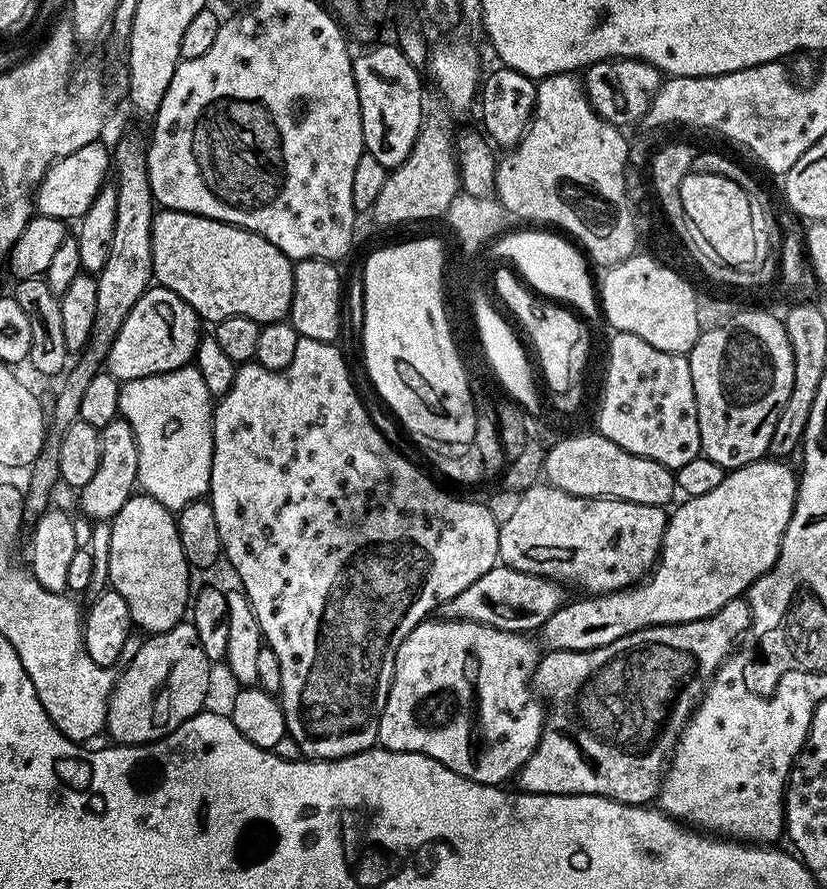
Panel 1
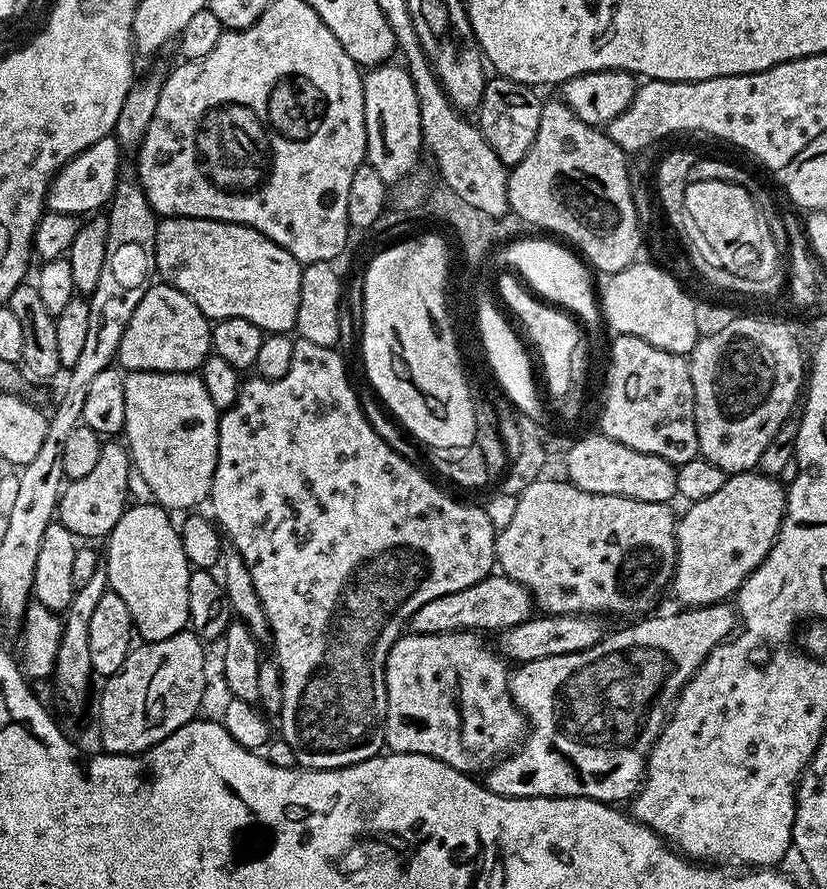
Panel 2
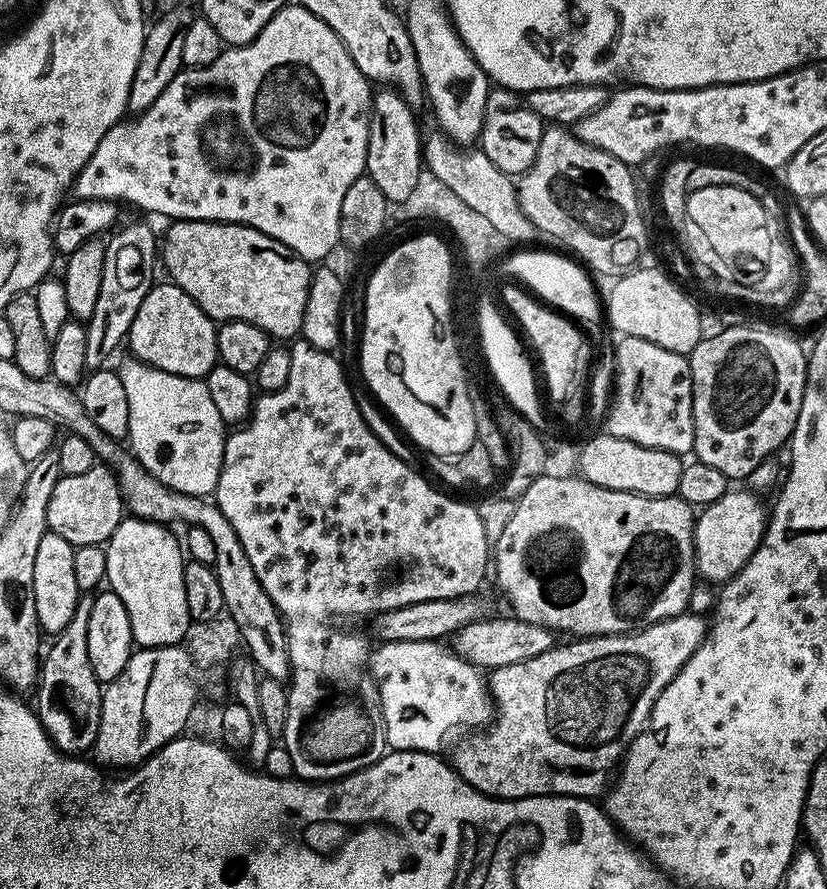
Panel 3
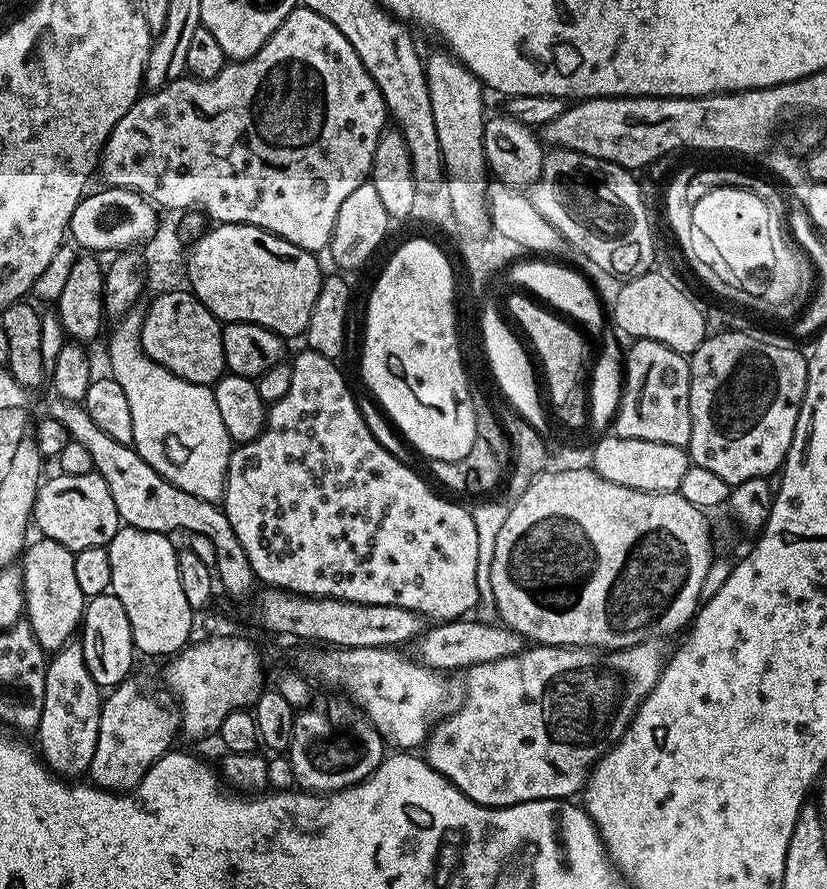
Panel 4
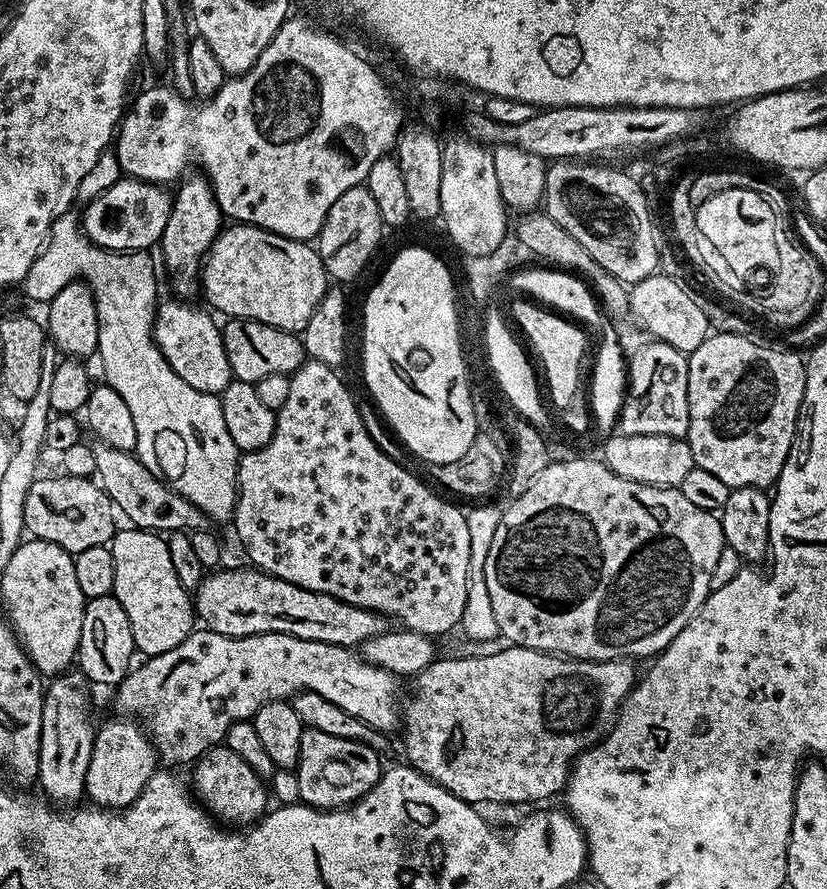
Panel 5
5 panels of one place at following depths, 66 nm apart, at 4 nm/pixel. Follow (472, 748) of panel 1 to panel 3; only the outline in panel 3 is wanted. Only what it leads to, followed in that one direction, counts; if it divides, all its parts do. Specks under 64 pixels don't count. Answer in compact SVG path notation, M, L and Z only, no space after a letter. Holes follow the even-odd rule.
M386 640L379 646L381 648L378 649L377 652L375 649L375 651L371 653L370 671L372 675L376 677L376 685L380 691L380 713L384 716L384 739L389 749L397 752L430 752L436 754L441 751L439 749L440 743L442 743L459 724L465 724L468 730L480 730L493 719L494 705L488 690L488 681L485 673L481 671L481 669L473 666L470 662L463 660L457 652L452 651L451 647L434 640L427 640L426 642L390 642Z

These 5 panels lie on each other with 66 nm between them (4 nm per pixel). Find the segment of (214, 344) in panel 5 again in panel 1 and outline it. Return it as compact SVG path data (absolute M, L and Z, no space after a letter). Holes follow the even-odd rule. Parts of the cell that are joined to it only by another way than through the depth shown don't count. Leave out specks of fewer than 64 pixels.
M159 286L149 287L126 314L126 322L122 322L108 351L106 371L123 382L189 367L200 345L200 327L200 317L178 294Z

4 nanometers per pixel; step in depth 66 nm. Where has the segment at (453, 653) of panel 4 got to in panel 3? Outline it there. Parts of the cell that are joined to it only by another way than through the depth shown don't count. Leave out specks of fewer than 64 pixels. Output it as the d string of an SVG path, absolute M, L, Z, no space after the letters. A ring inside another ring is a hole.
M492 616L475 620L459 628L451 637L450 647L466 662L481 670L491 670L502 666L514 666L514 662L526 662L526 658L538 658L546 650L555 648L558 640L546 626L534 626L534 622L522 622L518 617Z

